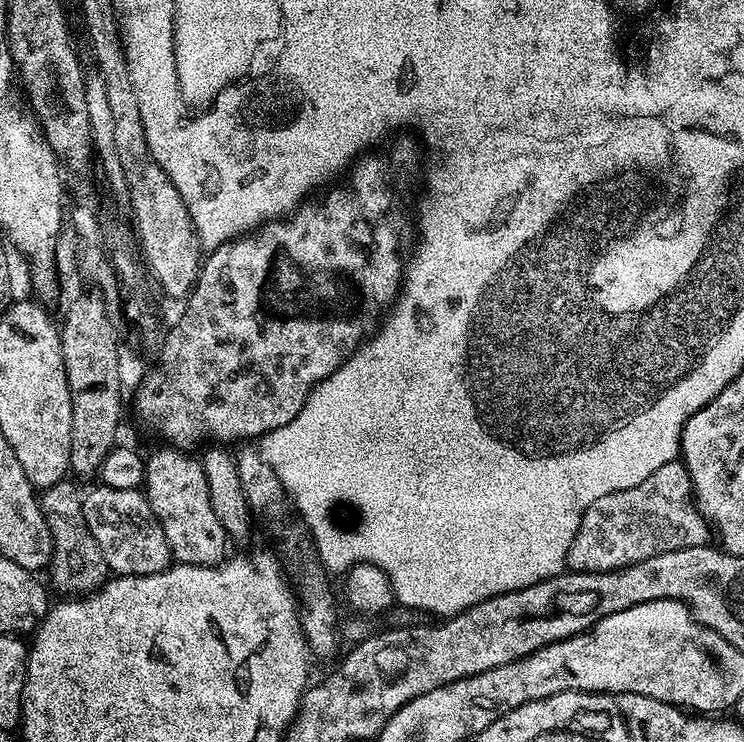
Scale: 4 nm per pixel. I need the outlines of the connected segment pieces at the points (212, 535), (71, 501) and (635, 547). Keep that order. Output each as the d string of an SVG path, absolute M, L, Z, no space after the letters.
M163 447L147 457L142 488L162 526L162 534L166 534L172 560L198 566L219 564L225 559L224 547L230 544L230 537L214 515L214 506L210 506L210 490L206 490L206 474L199 459L191 460L175 447Z
M72 478L59 480L54 486L43 489L38 499L40 509L46 518L46 526L52 539L52 584L60 594L87 594L101 588L109 579L110 569L98 542L94 542L94 534L90 534L90 526L86 526L84 513L84 492Z
M673 462L650 474L646 482L630 486L630 490L598 498L582 514L582 526L578 526L574 542L570 542L567 567L573 572L609 572L642 562L658 552L708 544L708 532L710 536L708 522L694 505L688 471L683 463Z

